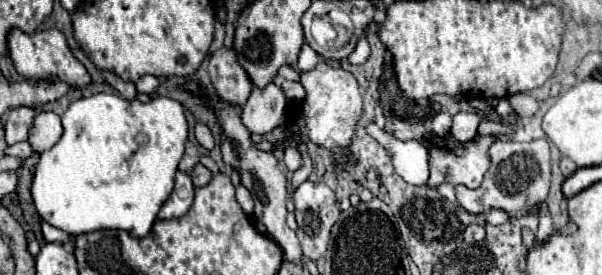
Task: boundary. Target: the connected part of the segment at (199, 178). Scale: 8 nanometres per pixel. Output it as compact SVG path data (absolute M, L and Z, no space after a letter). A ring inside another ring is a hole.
M197 164L195 168L193 168L193 172L191 172L191 180L193 180L193 184L195 186L205 186L207 182L211 182L211 170L209 168L205 168L203 164Z

